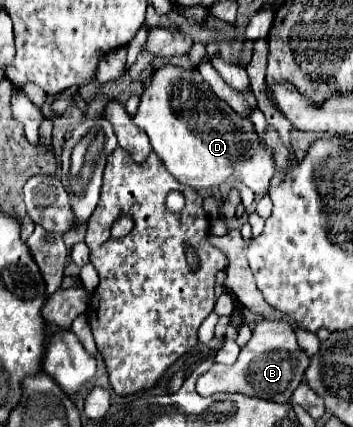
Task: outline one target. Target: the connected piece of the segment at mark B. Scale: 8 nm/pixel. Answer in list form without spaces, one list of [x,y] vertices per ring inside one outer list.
[[[260,321],[254,327],[250,341],[242,347],[238,361],[234,365],[212,365],[196,381],[196,391],[200,395],[212,393],[244,393],[250,397],[260,397],[276,403],[288,403],[292,391],[300,385],[302,375],[308,367],[308,355],[298,347],[292,325],[288,321]]]

